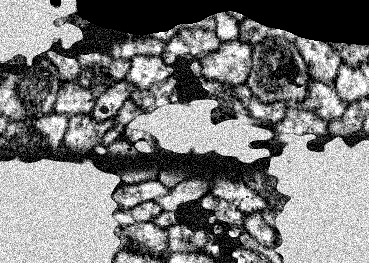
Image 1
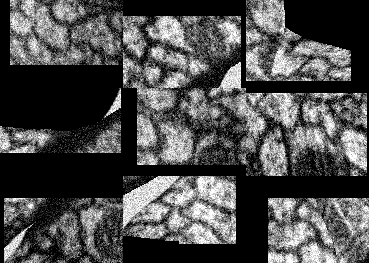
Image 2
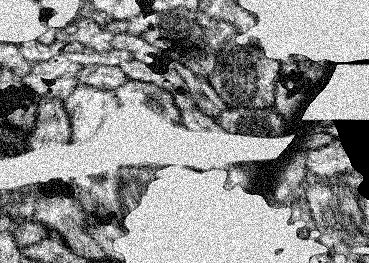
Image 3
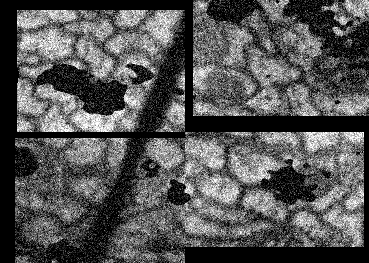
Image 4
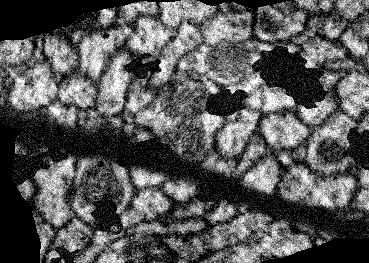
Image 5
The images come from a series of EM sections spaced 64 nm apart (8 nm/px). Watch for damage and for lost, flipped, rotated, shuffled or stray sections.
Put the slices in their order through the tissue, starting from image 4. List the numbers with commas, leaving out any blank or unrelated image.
4, 3, 5, 1, 2

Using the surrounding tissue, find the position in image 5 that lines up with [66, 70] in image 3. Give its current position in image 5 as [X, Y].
[346, 89]

